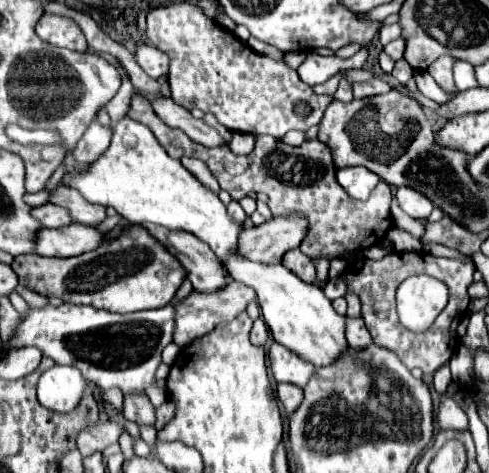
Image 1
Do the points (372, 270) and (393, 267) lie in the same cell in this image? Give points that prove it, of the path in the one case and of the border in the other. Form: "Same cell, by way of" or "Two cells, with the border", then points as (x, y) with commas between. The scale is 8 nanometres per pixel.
Same cell, by way of (383, 266)

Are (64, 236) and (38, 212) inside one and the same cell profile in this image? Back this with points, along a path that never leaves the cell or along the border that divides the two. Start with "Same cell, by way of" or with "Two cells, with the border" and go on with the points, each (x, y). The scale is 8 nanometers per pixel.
Two cells, with the border (42, 227), (58, 229), (59, 227), (64, 227), (65, 225), (71, 224), (72, 222)

